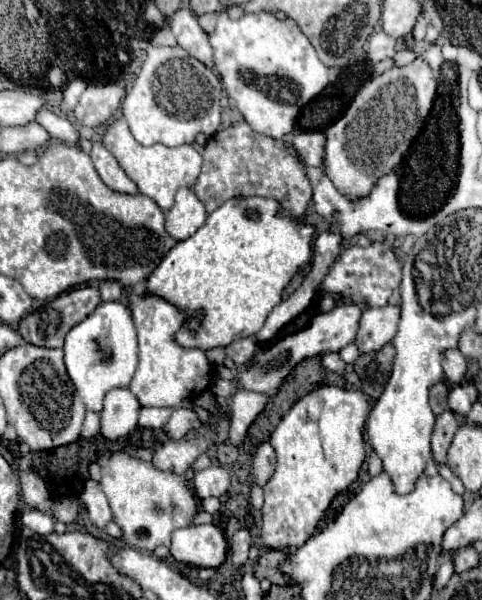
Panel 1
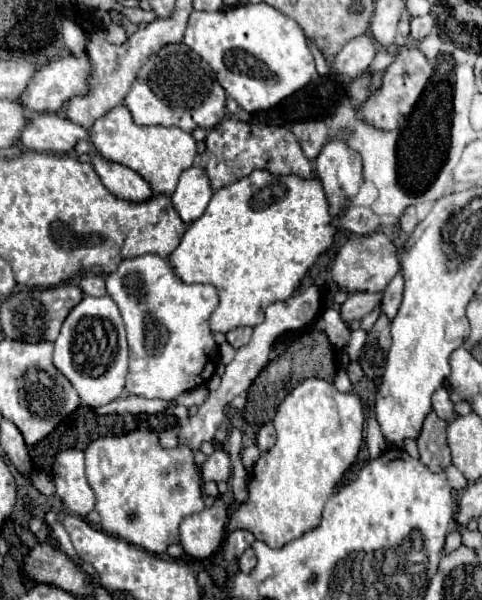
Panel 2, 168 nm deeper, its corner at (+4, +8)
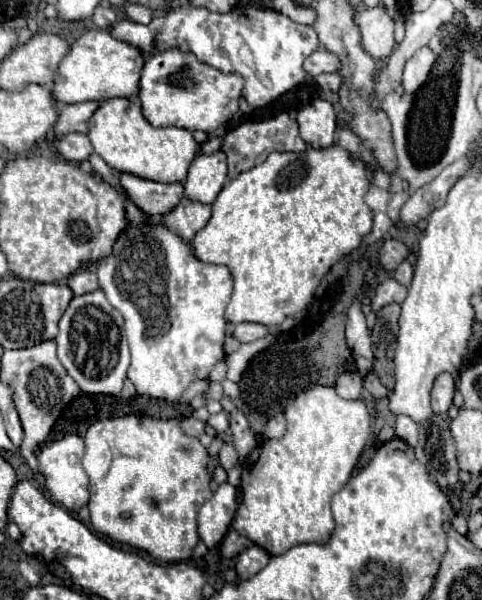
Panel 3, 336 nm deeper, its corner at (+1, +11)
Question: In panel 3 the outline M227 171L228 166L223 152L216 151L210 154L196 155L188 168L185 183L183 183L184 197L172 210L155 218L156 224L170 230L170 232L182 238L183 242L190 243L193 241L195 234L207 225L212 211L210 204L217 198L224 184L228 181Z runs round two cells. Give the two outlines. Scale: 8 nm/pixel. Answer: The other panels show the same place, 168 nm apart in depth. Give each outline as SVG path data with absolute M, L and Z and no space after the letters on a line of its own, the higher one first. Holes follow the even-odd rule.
M223 152L196 155L183 183L184 197L200 204L212 204L228 181L227 171Z
M182 197L172 210L158 216L155 221L162 228L167 228L182 238L183 242L190 243L195 234L207 225L211 211L209 204L200 204Z

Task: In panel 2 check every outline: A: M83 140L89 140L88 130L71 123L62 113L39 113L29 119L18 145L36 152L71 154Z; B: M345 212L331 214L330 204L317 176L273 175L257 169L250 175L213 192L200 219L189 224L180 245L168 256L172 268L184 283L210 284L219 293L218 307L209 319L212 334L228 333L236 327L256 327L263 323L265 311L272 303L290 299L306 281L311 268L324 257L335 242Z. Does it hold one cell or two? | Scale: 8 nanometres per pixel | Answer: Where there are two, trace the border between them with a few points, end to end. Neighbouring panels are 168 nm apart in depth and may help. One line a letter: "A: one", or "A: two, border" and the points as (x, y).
A: one
B: one

